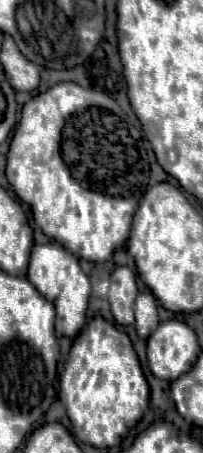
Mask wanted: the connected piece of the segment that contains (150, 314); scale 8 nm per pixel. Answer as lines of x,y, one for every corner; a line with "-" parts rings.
140,293
136,299
136,333
140,339
146,339
156,327
158,327
158,311
156,311
156,299
152,293

